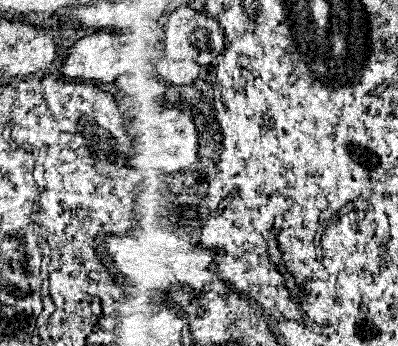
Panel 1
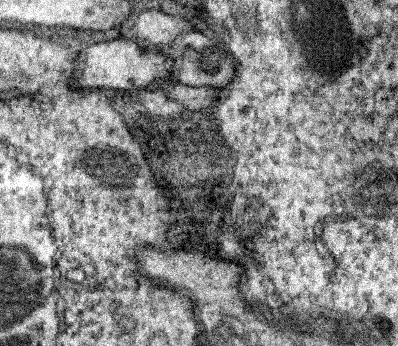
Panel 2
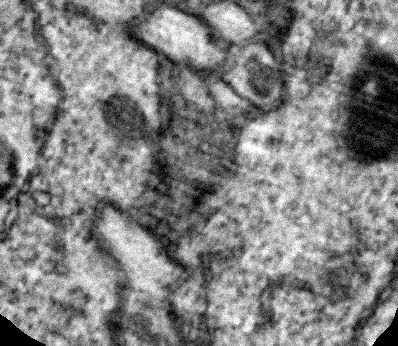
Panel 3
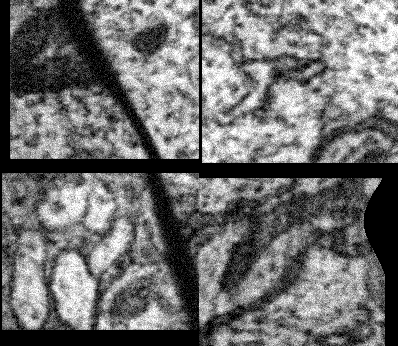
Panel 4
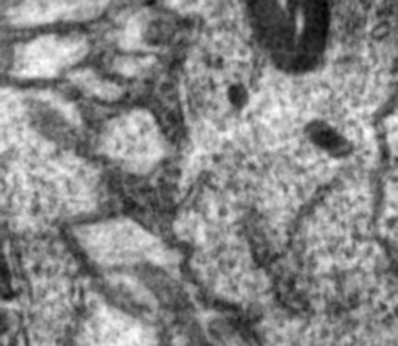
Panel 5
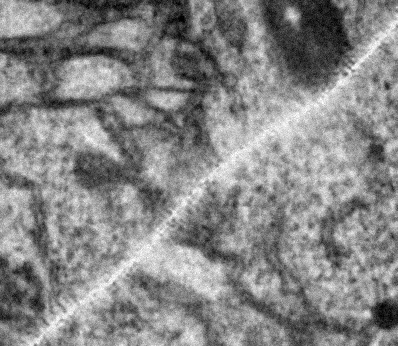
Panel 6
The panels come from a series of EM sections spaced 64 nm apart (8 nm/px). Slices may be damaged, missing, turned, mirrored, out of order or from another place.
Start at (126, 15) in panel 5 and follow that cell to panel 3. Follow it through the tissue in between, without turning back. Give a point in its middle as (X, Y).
(255, 76)

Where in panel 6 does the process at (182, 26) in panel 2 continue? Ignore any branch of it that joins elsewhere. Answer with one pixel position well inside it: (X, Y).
(123, 35)

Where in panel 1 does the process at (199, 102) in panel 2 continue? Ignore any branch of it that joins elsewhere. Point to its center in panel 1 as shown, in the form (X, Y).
(182, 74)

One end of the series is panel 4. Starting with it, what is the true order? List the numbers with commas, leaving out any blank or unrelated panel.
4, 5, 1, 6, 3, 2

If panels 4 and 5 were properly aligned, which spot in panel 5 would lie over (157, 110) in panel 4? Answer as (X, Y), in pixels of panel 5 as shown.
(244, 141)

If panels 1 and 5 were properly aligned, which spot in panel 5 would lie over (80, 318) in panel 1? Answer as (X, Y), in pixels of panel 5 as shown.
(63, 313)

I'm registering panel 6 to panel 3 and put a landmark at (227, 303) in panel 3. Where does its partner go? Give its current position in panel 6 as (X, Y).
(297, 262)

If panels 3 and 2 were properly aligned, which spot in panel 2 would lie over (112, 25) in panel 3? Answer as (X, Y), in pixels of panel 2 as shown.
(49, 90)

